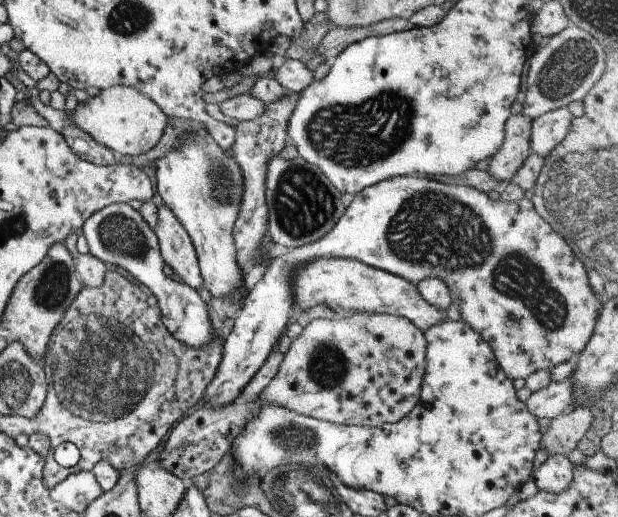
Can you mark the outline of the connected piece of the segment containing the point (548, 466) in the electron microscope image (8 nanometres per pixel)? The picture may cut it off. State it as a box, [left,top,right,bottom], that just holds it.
[532,455,574,493]

